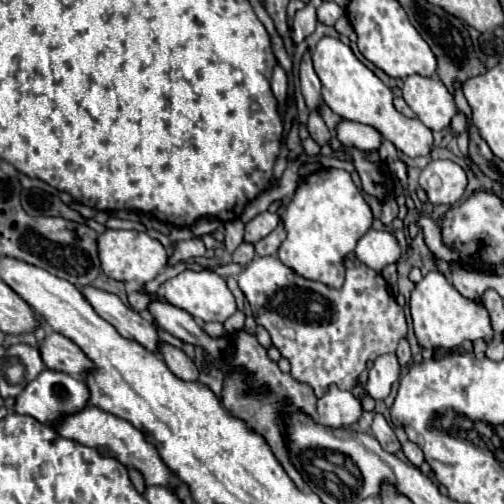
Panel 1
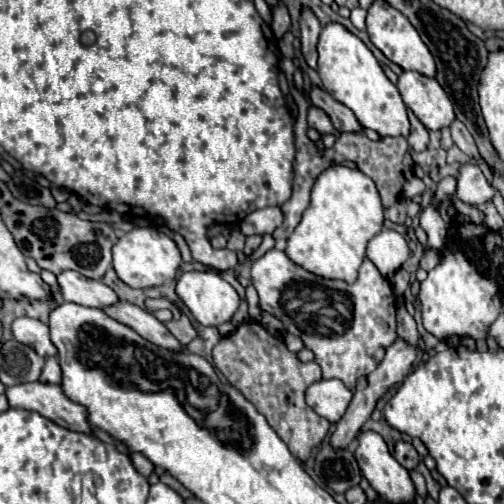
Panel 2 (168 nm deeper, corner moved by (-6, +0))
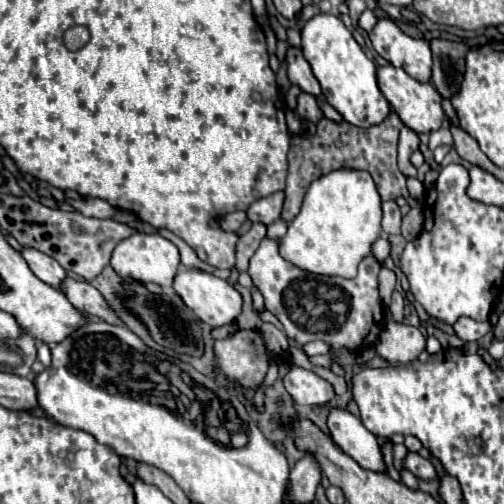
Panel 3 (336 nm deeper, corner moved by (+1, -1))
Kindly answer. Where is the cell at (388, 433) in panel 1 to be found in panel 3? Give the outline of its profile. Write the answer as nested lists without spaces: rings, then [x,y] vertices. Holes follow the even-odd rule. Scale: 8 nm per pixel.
[[[407,453],[403,459],[403,467],[409,469],[419,479],[435,479],[437,477],[435,467],[429,463],[429,459],[419,457],[417,453]]]

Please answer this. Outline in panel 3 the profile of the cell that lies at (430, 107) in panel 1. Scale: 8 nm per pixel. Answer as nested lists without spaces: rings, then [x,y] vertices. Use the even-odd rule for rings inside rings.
[[[383,65],[377,69],[377,81],[379,89],[383,91],[385,99],[391,103],[393,111],[399,115],[399,119],[413,129],[415,133],[431,133],[437,131],[445,119],[443,107],[441,107],[441,95],[431,83],[421,83],[411,79],[403,69],[397,69],[393,65]]]

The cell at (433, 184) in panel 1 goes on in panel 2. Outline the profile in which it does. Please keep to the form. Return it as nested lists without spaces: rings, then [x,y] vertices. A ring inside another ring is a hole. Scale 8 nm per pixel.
[[[464,164],[456,178],[458,178],[456,196],[466,204],[478,206],[492,200],[496,194],[496,188],[486,180],[482,170],[474,164]]]

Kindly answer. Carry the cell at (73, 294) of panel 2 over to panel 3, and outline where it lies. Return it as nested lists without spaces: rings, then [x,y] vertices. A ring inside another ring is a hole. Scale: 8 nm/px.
[[[21,249],[21,255],[25,257],[25,261],[29,263],[31,271],[47,285],[55,287],[55,289],[63,289],[63,281],[67,279],[67,271],[53,261],[49,255],[37,251],[37,249]]]

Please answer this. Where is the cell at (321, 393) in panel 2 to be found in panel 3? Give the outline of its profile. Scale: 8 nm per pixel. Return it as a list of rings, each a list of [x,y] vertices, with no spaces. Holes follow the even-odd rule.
[[[293,367],[285,375],[283,387],[293,397],[293,401],[299,403],[299,405],[319,405],[319,407],[323,407],[335,397],[335,389],[329,381],[325,381],[323,377],[315,375],[313,371],[307,371],[307,369],[301,369],[301,367]]]

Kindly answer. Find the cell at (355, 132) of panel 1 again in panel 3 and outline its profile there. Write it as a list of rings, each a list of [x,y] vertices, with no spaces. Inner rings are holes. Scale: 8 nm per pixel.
[[[291,47],[287,51],[287,77],[293,85],[299,85],[301,91],[305,91],[313,97],[323,97],[321,87],[309,69],[309,63],[301,55],[301,51],[295,47]]]

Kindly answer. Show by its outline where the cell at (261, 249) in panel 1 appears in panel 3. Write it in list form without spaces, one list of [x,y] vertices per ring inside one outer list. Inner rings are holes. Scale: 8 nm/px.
[[[391,113],[381,125],[361,129],[349,123],[333,123],[329,119],[319,121],[317,133],[313,137],[293,137],[291,139],[291,151],[289,151],[289,175],[287,175],[287,187],[285,187],[285,205],[281,219],[291,221],[299,209],[301,201],[305,197],[307,187],[311,185],[313,179],[341,167],[351,167],[351,169],[365,169],[371,173],[377,191],[381,195],[381,201],[393,201],[399,195],[409,197],[407,187],[405,187],[405,175],[397,167],[397,139],[403,123],[401,119]]]

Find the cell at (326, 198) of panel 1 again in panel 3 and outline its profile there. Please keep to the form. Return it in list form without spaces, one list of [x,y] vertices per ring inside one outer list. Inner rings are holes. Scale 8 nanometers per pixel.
[[[337,169],[327,175],[321,175],[313,185],[309,185],[303,199],[299,215],[289,223],[289,229],[283,239],[279,239],[281,257],[317,275],[339,275],[353,279],[357,275],[357,265],[365,255],[371,253],[373,241],[381,235],[381,199],[375,189],[375,183],[367,171],[357,169]]]

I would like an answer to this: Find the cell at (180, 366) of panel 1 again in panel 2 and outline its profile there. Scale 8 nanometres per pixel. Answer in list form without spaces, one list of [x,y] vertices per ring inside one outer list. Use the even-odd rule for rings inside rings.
[[[118,300],[116,304],[110,304],[106,308],[102,308],[110,318],[130,326],[132,330],[136,330],[142,338],[146,338],[148,342],[160,346],[160,348],[168,348],[168,350],[182,350],[180,342],[168,332],[168,328],[156,320],[148,310],[130,304],[126,300]]]

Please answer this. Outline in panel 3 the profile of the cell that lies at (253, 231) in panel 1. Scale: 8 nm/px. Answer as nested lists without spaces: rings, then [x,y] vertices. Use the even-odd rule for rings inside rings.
[[[283,191],[253,201],[247,209],[247,219],[251,223],[271,225],[273,221],[277,221],[281,217],[281,209],[283,209]]]

